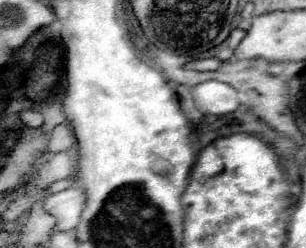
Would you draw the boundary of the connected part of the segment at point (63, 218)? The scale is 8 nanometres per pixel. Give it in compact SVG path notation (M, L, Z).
M78 186L66 188L58 194L52 194L44 200L44 210L56 218L54 230L58 232L68 232L78 226L78 216L84 208L84 192Z

